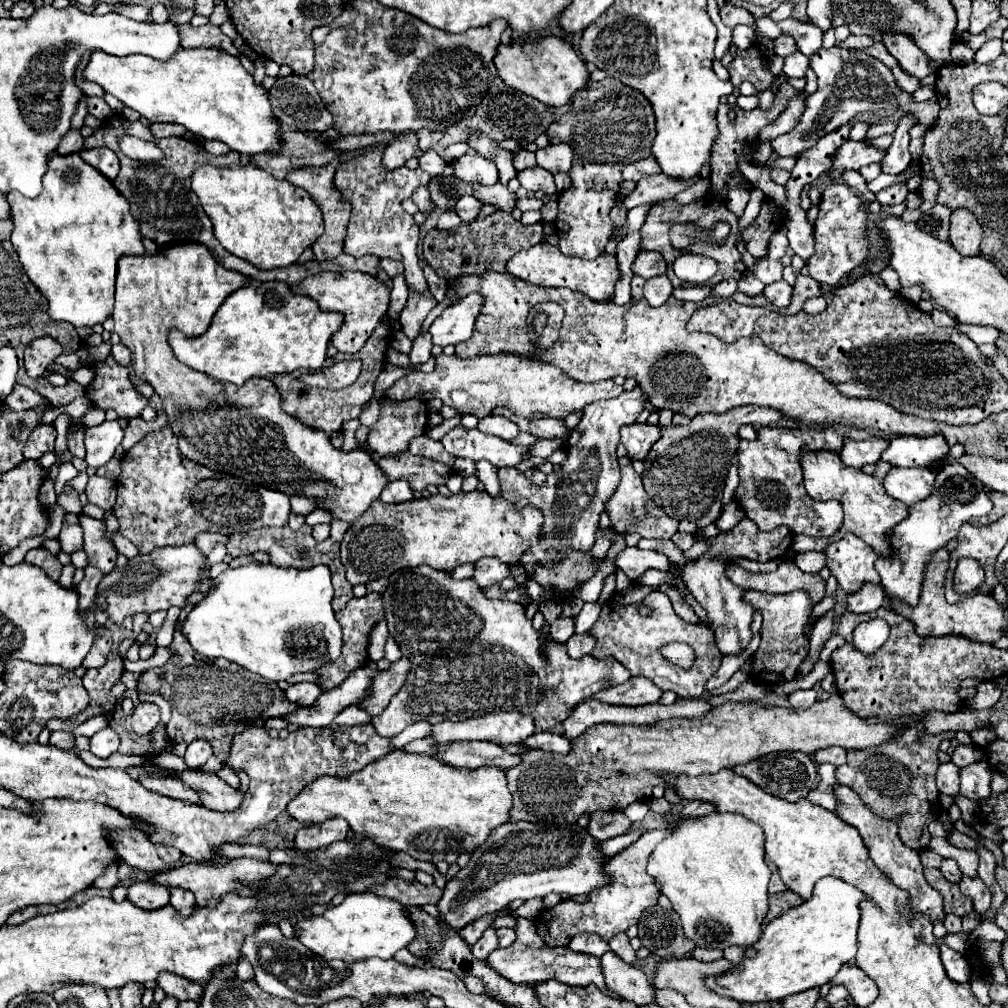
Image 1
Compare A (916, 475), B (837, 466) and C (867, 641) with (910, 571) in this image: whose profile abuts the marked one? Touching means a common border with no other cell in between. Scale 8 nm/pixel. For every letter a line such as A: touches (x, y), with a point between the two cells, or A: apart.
A: touches (929, 492)
B: touches (889, 532)
C: apart

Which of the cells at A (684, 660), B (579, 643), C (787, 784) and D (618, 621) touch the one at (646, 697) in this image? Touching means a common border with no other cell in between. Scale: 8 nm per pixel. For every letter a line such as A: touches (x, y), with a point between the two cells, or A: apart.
A: apart
B: apart
C: apart
D: touches (649, 679)

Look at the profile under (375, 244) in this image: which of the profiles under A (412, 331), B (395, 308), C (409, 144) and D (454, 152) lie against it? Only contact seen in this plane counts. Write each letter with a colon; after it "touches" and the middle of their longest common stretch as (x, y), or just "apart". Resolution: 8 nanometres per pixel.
A: touches (418, 292)
B: touches (406, 281)
C: touches (384, 167)
D: apart

